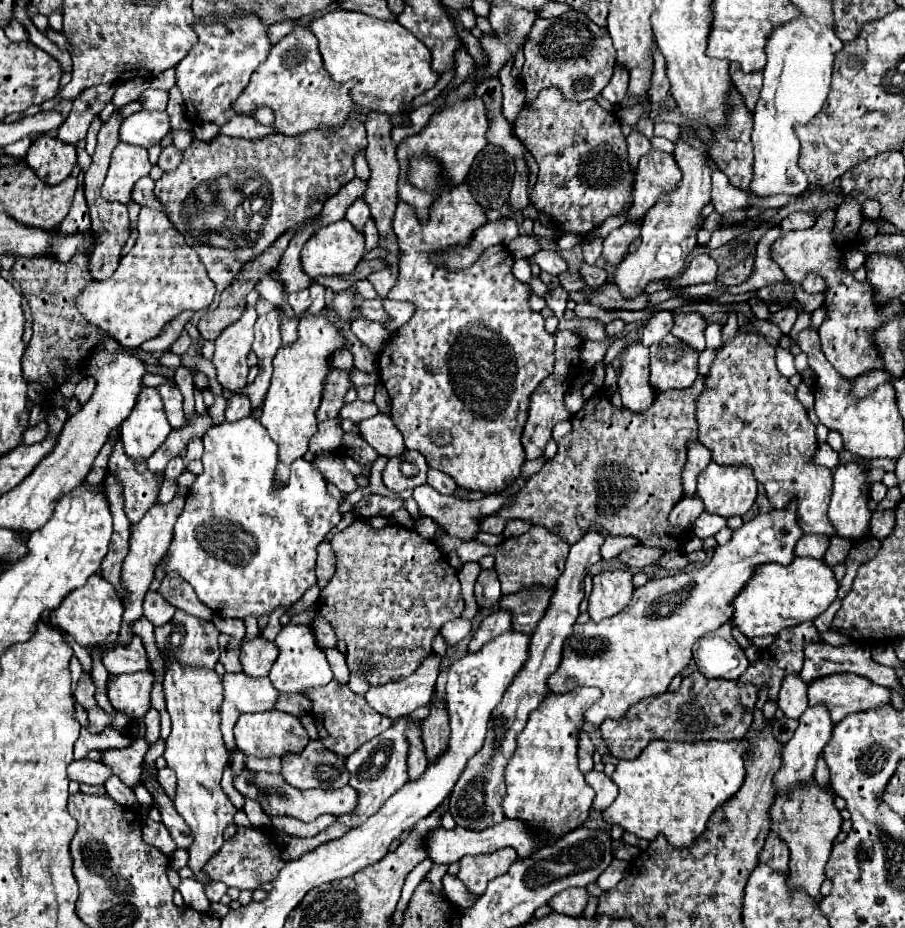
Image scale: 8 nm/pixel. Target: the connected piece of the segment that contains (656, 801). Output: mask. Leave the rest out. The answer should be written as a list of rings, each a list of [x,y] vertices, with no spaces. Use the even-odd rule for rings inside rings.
[[[652,740],[648,748],[636,760],[620,760],[612,780],[618,784],[618,798],[602,812],[604,820],[610,824],[622,826],[626,832],[636,834],[638,838],[656,840],[658,834],[664,834],[668,842],[676,848],[684,848],[696,840],[696,836],[704,834],[706,822],[710,816],[728,802],[736,790],[740,790],[746,768],[744,768],[744,754],[748,752],[748,740],[730,740],[730,742],[664,742]]]

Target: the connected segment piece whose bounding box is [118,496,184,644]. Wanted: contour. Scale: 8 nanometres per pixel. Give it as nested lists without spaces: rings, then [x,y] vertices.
[[[178,496],[168,504],[156,502],[148,510],[148,514],[132,528],[130,550],[128,550],[128,556],[124,558],[124,566],[122,566],[122,584],[128,592],[128,596],[124,600],[123,620],[118,637],[118,642],[121,644],[126,644],[134,636],[130,632],[130,624],[142,616],[142,600],[144,600],[144,594],[148,592],[148,586],[154,578],[154,566],[160,560],[160,556],[164,556],[164,552],[168,550],[168,544],[172,540],[172,528],[176,524],[182,508],[184,508],[184,498],[178,498]]]

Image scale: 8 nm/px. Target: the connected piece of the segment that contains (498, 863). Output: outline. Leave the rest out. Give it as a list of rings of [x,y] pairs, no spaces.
[[[502,848],[492,854],[464,856],[460,858],[458,878],[468,886],[470,892],[480,896],[486,890],[486,884],[492,878],[498,878],[504,872],[508,872],[512,862],[516,860],[518,860],[518,854],[514,848]]]

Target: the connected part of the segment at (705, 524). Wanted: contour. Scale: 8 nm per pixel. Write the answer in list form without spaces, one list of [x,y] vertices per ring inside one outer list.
[[[702,512],[694,524],[694,534],[704,540],[708,536],[714,536],[718,534],[722,528],[726,528],[726,518],[720,518],[716,514],[710,514],[710,512]]]

